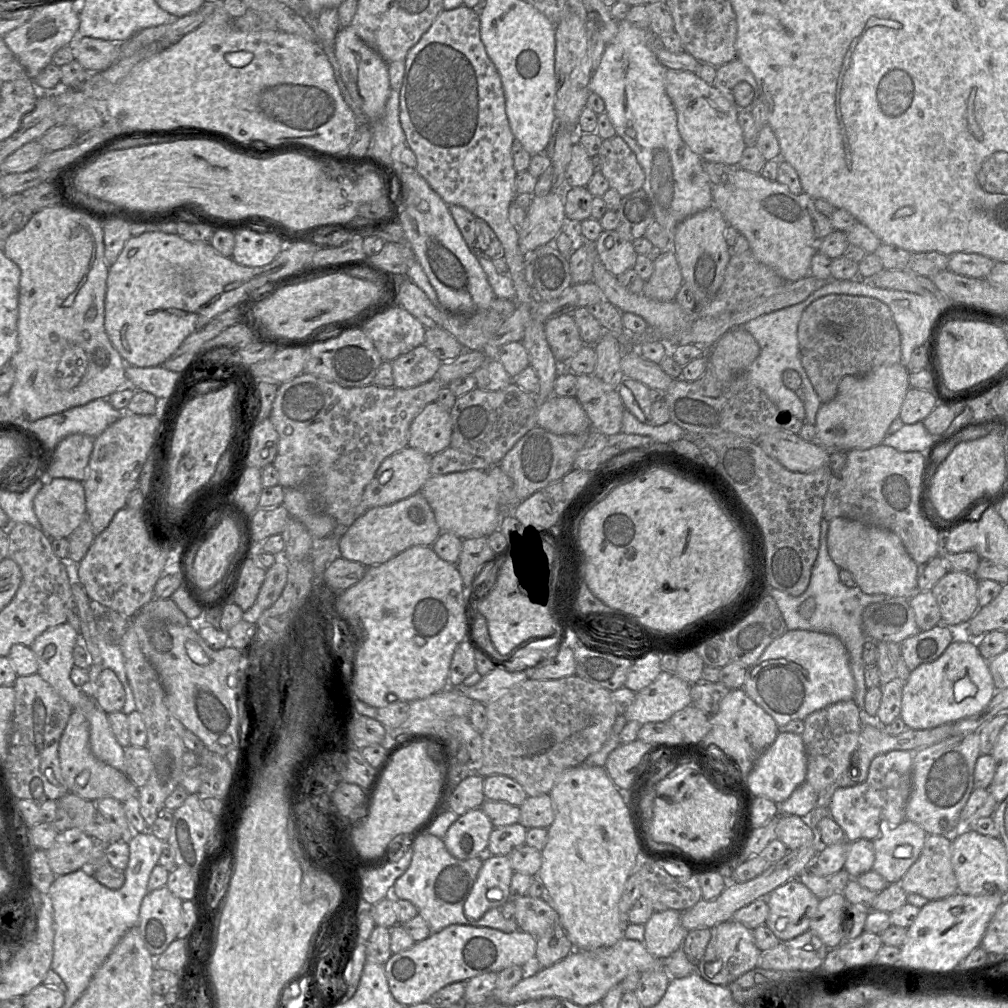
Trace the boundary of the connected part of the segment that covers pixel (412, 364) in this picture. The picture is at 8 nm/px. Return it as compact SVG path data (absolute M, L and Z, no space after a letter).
M424 344L391 361L394 387L411 388L434 378L441 361Z

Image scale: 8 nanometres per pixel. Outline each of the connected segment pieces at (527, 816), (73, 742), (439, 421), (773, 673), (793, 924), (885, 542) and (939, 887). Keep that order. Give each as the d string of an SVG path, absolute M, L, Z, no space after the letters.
M549 793L528 796L519 807L518 822L525 828L548 828L555 819L553 801Z
M73 711L58 746L60 769L68 792L90 801L111 797L124 802L133 796L138 796L138 788L124 772L95 757L90 747L89 738L90 728L88 720L82 712Z
M434 401L411 422L408 446L433 456L450 446L451 435L450 411Z
M798 629L787 630L747 667L742 688L783 726L833 703L854 700L855 681L848 651L837 636Z
M799 878L791 879L773 890L767 897L769 914L765 924L781 940L790 940L809 930L810 922L815 916L820 898L815 896Z
M837 517L829 522L827 547L840 569L849 571L865 594L910 598L917 590L920 567L908 554L901 539L892 531Z
M927 835L918 859L900 880L908 893L938 900L958 892L958 882L951 863L952 835Z

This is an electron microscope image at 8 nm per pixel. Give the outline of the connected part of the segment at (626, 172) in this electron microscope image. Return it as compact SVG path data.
M617 134L602 141L598 156L601 160L601 173L608 181L609 188L616 190L622 197L642 188L645 174L636 155L626 142Z

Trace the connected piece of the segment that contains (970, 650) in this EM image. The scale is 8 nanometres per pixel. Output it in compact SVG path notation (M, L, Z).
M962 634L936 660L910 671L904 682L900 717L908 728L917 730L954 724L981 712L996 691L988 661L980 654L976 640Z

